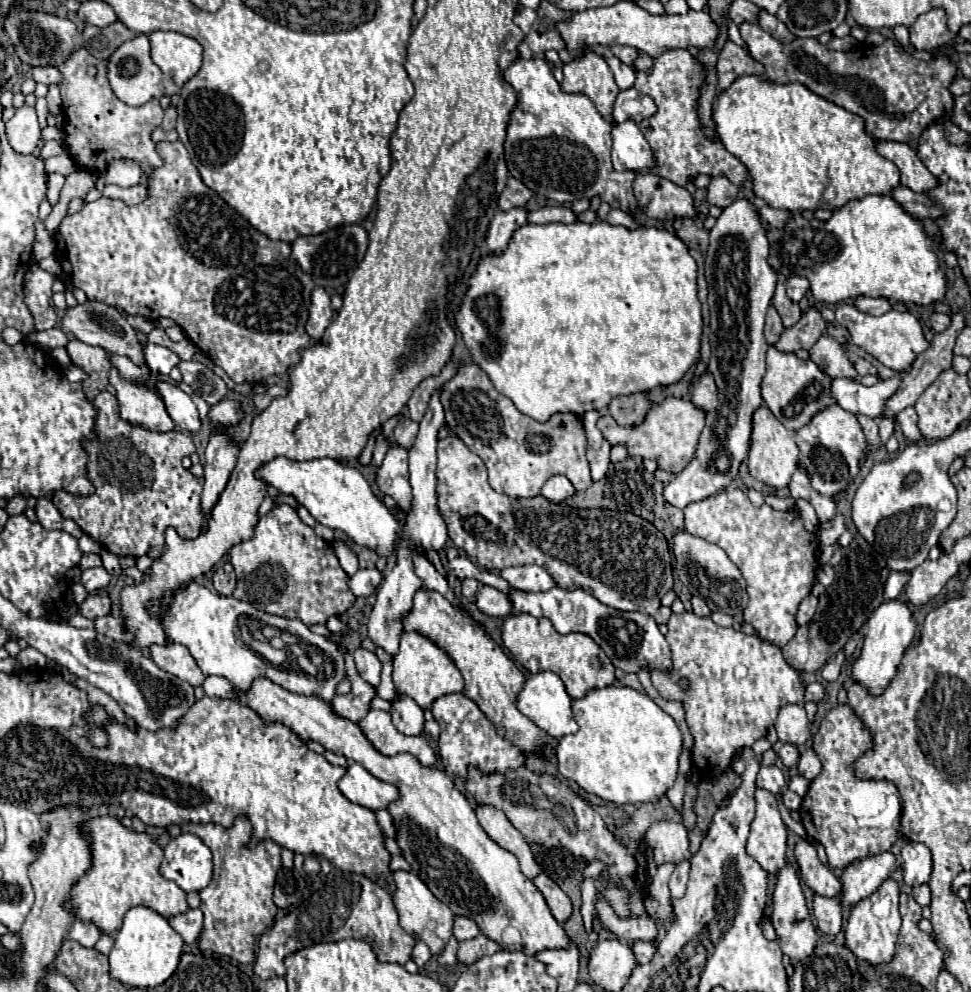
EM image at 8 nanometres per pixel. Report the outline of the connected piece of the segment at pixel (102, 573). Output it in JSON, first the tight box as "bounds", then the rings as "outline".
{"bounds":[82,568,110,592],"outline":[[[90,568],[86,572],[82,572],[82,584],[88,592],[96,590],[96,588],[106,588],[110,584],[110,574],[106,572],[106,568]]]}

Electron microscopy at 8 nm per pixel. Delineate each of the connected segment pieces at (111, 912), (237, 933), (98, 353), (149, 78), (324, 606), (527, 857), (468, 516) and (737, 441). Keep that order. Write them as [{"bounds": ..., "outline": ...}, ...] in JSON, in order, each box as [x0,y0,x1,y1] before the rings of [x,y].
[{"bounds":[64,816,188,934],"outline":[[[98,816],[82,822],[82,832],[88,836],[92,866],[86,874],[72,886],[70,900],[64,908],[74,914],[74,918],[84,922],[94,922],[100,932],[112,934],[120,928],[124,914],[132,906],[146,906],[164,918],[182,914],[188,910],[186,892],[178,888],[176,882],[164,880],[158,866],[164,858],[164,850],[144,832],[126,830],[116,818]]]},{"bounds":[182,816,282,964],"outline":[[[240,816],[234,826],[222,828],[218,824],[194,826],[182,824],[182,832],[196,834],[202,842],[212,850],[214,860],[214,876],[210,886],[200,890],[200,910],[204,912],[204,930],[198,938],[198,948],[202,952],[210,950],[220,956],[234,958],[242,964],[254,962],[254,948],[258,938],[274,924],[276,906],[272,902],[272,888],[276,882],[276,874],[282,866],[280,862],[280,846],[272,840],[260,842],[256,848],[246,848],[250,822]]]},{"bounds":[66,340,110,400],"outline":[[[70,340],[66,350],[70,354],[72,364],[86,372],[86,378],[82,380],[86,400],[94,400],[96,394],[100,390],[106,390],[108,386],[108,372],[110,372],[108,352],[102,348],[94,348],[84,342],[78,342],[78,340]]]},{"bounds":[108,34,178,106],"outline":[[[138,34],[134,40],[124,42],[112,56],[108,62],[108,80],[112,84],[114,94],[130,104],[130,106],[142,106],[152,98],[162,98],[164,94],[176,94],[178,86],[174,84],[174,80],[170,76],[166,76],[150,58],[150,42],[148,36]]]},{"bounds":[228,504,354,626],"outline":[[[278,504],[268,514],[260,516],[254,528],[254,536],[250,540],[236,544],[228,552],[230,564],[234,566],[234,572],[238,576],[238,586],[232,596],[244,602],[250,602],[252,606],[268,614],[276,614],[282,618],[298,618],[306,626],[326,624],[330,616],[340,616],[354,602],[354,594],[348,588],[348,574],[340,568],[338,558],[328,542],[320,540],[320,546],[316,544],[318,544],[316,532],[298,518],[296,510],[288,504]]]},{"bounds":[476,804,540,878],"outline":[[[480,804],[476,806],[476,816],[478,816],[478,822],[480,826],[486,830],[486,834],[498,844],[502,846],[504,850],[512,852],[518,862],[520,862],[520,868],[522,872],[528,876],[528,878],[534,878],[538,872],[540,872],[540,866],[536,864],[532,852],[530,852],[530,846],[528,842],[524,840],[524,836],[510,824],[510,820],[506,818],[506,814],[494,806],[486,806],[486,804]]]},{"bounds":[436,436,672,614],"outline":[[[448,436],[448,438],[438,442],[438,470],[436,470],[436,476],[438,476],[438,486],[436,486],[436,492],[438,492],[438,510],[440,510],[440,516],[444,518],[444,522],[448,526],[448,536],[454,542],[454,546],[464,550],[470,560],[476,560],[476,566],[480,566],[482,570],[502,570],[506,566],[516,566],[516,564],[538,564],[538,566],[546,568],[550,572],[550,576],[554,578],[554,582],[560,588],[564,588],[564,590],[582,588],[582,590],[590,592],[592,596],[596,596],[606,606],[612,606],[616,610],[640,610],[640,612],[646,612],[646,614],[654,614],[660,608],[660,598],[656,594],[656,590],[658,590],[658,576],[664,578],[664,588],[666,586],[668,586],[668,590],[672,588],[672,564],[670,564],[668,542],[662,536],[662,532],[658,532],[648,520],[644,520],[644,518],[640,518],[636,514],[614,512],[614,510],[578,510],[578,508],[572,508],[568,504],[556,504],[556,502],[544,500],[542,496],[534,496],[534,498],[526,498],[524,500],[524,498],[510,498],[506,494],[498,494],[498,492],[492,490],[492,486],[486,480],[488,472],[486,472],[484,462],[480,460],[480,456],[470,452],[466,448],[466,444],[458,436]]]},{"bounds":[664,200,776,508],"outline":[[[736,200],[728,208],[722,210],[718,216],[716,226],[710,230],[710,246],[704,260],[704,272],[708,282],[708,306],[710,306],[710,348],[712,358],[708,362],[708,372],[714,376],[714,382],[718,386],[718,408],[714,412],[706,414],[706,426],[700,434],[696,454],[692,462],[682,470],[676,480],[666,484],[664,488],[664,502],[672,504],[676,508],[686,508],[690,502],[708,498],[716,494],[720,488],[728,486],[732,478],[738,474],[740,462],[748,456],[750,446],[750,430],[752,430],[752,414],[762,404],[760,396],[760,380],[766,372],[764,356],[768,350],[768,344],[764,340],[762,328],[764,328],[764,316],[772,302],[774,288],[776,288],[776,274],[768,266],[768,238],[766,238],[768,224],[760,220],[760,216],[754,212],[754,206],[748,200]]]}]

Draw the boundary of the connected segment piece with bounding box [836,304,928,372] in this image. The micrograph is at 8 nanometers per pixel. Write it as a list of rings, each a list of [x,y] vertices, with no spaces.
[[[838,304],[836,322],[840,326],[848,328],[850,340],[856,346],[860,346],[868,354],[872,354],[876,360],[880,360],[884,366],[888,366],[888,368],[892,368],[896,372],[898,370],[910,370],[916,356],[928,348],[928,342],[926,342],[926,338],[922,334],[922,326],[916,320],[916,316],[912,316],[910,312],[892,310],[892,312],[882,314],[882,316],[870,316],[870,314],[860,312],[852,304]]]

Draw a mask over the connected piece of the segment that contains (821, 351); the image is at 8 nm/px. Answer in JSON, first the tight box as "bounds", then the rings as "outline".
{"bounds":[809,336,858,378],"outline":[[[821,336],[809,352],[810,360],[830,378],[854,378],[854,376],[858,376],[854,366],[846,358],[846,352],[832,337]]]}

